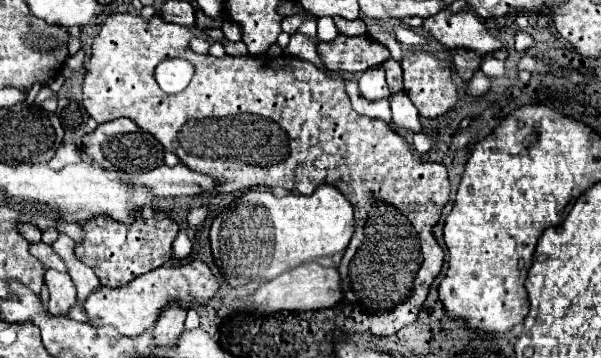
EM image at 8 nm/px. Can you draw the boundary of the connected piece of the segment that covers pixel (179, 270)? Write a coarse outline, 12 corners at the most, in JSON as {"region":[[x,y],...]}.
{"region":[[167,262],[81,302],[91,326],[137,336],[167,300],[205,304],[219,284],[205,262]]}

